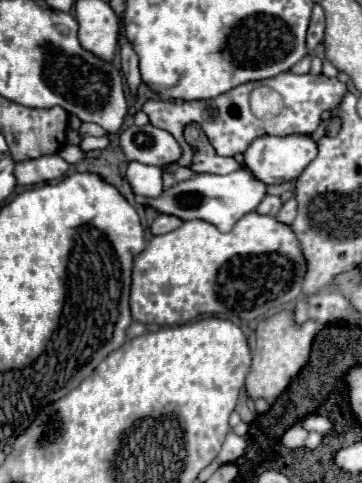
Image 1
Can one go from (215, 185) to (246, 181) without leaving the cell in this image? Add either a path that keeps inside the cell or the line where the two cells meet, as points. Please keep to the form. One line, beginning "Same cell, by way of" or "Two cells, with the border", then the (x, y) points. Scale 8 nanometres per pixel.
Same cell, by way of (219, 190)

